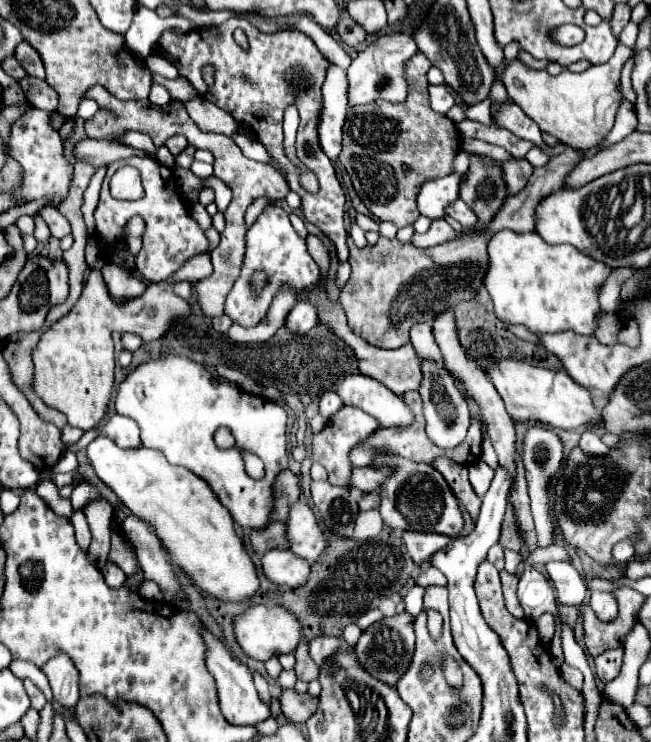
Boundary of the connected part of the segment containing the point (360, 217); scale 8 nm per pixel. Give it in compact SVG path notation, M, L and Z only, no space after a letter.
M357 214L357 226L359 228L363 228L365 232L367 230L373 230L373 232L379 232L379 222L375 220L375 218L371 218L371 216L365 216L365 214Z

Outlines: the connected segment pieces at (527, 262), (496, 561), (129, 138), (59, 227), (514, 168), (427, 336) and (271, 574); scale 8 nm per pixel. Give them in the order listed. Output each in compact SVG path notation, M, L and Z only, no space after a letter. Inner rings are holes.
M501 230L489 238L487 262L489 266L487 266L483 284L495 304L495 314L499 316L499 320L509 324L523 324L531 332L575 330L577 334L593 334L597 314L601 310L597 302L597 288L603 284L603 280L611 272L611 268L607 270L603 262L597 262L591 256L567 244L551 246L543 242L535 232L519 234L511 230Z
M495 544L489 554L487 554L487 560L497 568L497 570L503 570L503 548L499 544Z
M125 132L123 136L113 136L111 140L123 140L123 144L135 148L135 150L143 150L147 154L155 154L157 148L153 146L151 138L147 134L139 134L139 132Z
M45 206L45 208L41 208L39 214L41 214L43 220L47 222L51 234L53 234L55 238L63 238L65 234L71 232L69 220L67 220L67 218L57 210L57 208L53 208L53 206Z
M511 158L511 160L503 162L503 178L505 178L511 194L517 194L519 190L525 188L531 172L533 172L533 166L527 160Z
M415 324L411 328L411 344L419 356L441 362L441 352L433 340L429 324Z
M273 548L263 554L263 574L273 584L285 584L291 588L299 588L307 582L309 562L295 556L291 550Z

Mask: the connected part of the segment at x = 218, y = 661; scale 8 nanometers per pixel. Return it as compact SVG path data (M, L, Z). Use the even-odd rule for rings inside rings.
M203 626L203 634L207 636L207 656L205 656L205 664L207 664L207 670L211 672L211 676L215 678L215 688L217 688L217 696L219 696L219 710L223 712L225 720L229 724L235 724L235 726L245 726L245 724L251 724L253 726L253 724L265 720L271 712L269 712L269 706L265 706L259 700L257 690L253 686L253 680L251 680L249 668L243 666L241 662L237 662L225 650L225 646L221 644L221 640L207 626Z

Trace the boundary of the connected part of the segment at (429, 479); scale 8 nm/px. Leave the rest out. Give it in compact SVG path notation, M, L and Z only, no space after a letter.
M375 456L373 468L387 466L389 474L381 488L381 506L379 512L383 522L393 530L417 530L417 532L437 532L445 536L461 536L463 532L463 514L459 500L451 492L445 478L431 466L419 464L413 460L403 460L401 456Z

